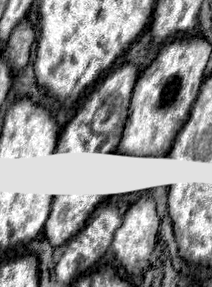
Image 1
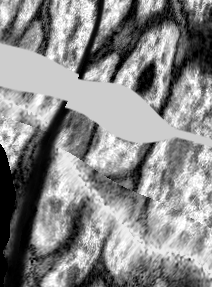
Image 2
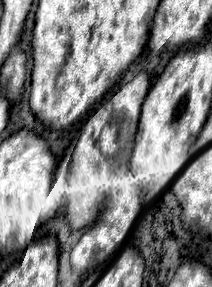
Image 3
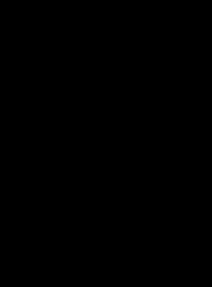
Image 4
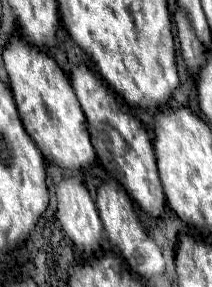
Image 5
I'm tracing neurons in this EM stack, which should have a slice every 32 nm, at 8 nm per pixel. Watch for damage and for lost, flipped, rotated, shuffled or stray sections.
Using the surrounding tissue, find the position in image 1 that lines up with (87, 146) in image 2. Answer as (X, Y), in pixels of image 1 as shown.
(122, 124)

